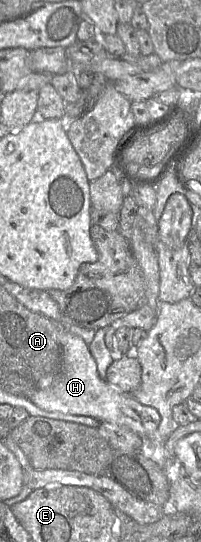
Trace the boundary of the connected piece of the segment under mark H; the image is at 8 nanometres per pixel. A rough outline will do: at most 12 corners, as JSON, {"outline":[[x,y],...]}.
{"outline":[[60,335],[60,370],[28,396],[46,411],[153,436],[161,421],[102,380],[88,345]]}

